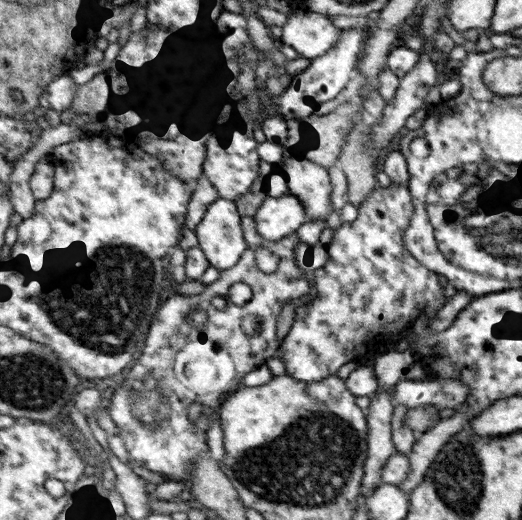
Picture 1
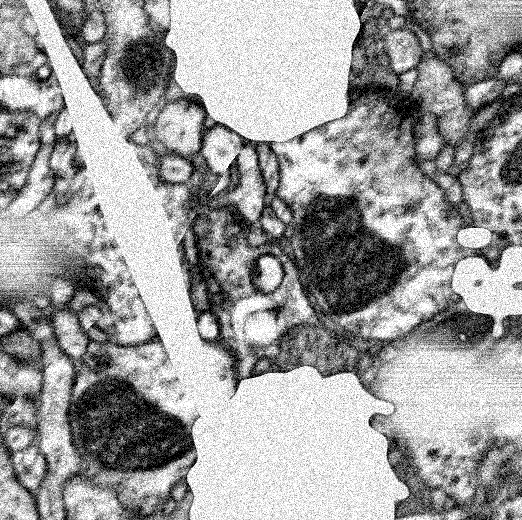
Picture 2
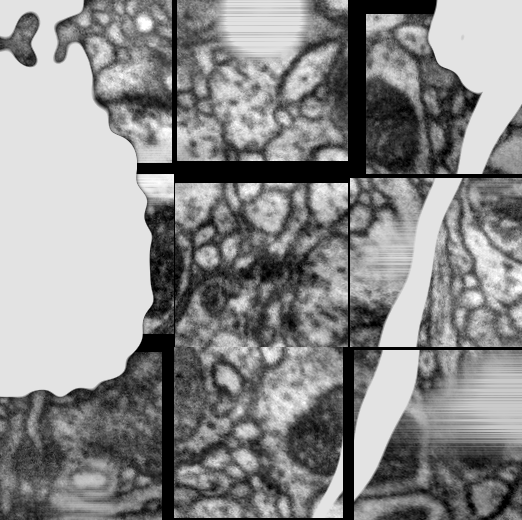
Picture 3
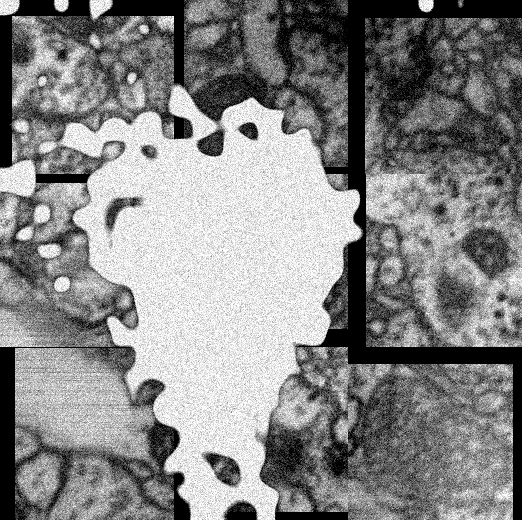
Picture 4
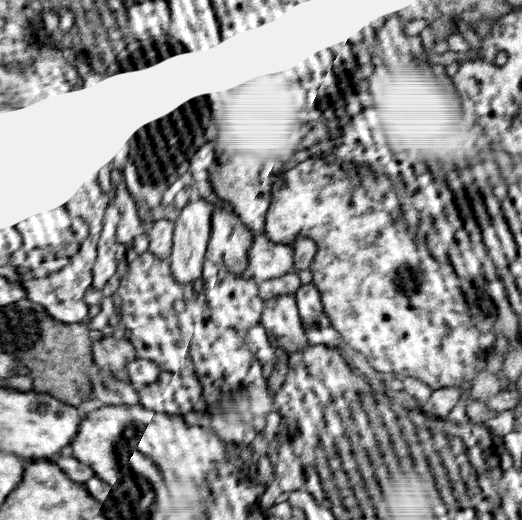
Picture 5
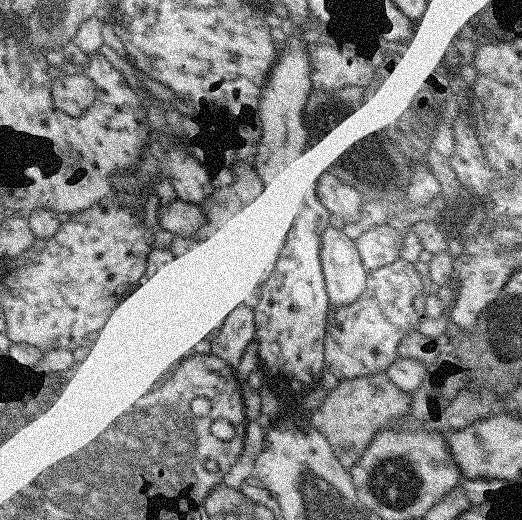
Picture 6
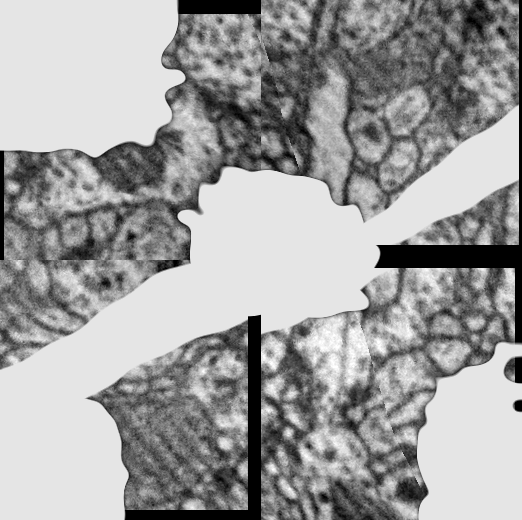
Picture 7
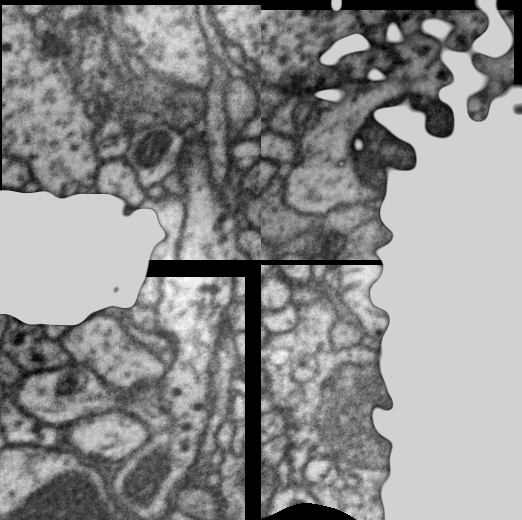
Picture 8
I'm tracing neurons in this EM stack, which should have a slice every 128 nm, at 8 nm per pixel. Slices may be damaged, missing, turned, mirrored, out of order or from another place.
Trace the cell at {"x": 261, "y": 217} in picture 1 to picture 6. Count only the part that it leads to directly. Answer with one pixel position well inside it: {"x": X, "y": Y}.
{"x": 184, "y": 219}

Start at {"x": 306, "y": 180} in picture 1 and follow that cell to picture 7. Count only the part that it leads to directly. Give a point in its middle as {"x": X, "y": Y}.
{"x": 368, "y": 206}

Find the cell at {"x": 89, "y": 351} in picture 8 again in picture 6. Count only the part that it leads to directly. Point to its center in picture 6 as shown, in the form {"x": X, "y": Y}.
{"x": 348, "y": 416}

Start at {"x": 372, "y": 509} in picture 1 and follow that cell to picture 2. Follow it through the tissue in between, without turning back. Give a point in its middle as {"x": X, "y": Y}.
{"x": 29, "y": 468}

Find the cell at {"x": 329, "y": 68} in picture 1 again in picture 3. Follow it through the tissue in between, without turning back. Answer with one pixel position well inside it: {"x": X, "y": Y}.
{"x": 310, "y": 71}

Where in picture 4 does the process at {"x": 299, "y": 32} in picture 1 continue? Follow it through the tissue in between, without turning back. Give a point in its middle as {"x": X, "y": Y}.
{"x": 198, "y": 11}

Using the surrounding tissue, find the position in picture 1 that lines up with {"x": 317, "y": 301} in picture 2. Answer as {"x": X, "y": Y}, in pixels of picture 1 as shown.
{"x": 140, "y": 340}

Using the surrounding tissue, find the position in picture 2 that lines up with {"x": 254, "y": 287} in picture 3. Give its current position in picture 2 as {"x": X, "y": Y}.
{"x": 229, "y": 257}

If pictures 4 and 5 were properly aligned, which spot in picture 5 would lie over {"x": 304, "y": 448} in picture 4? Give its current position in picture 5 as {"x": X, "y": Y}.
{"x": 230, "y": 502}

